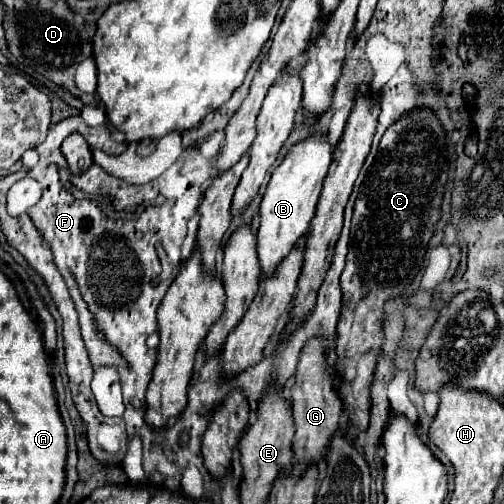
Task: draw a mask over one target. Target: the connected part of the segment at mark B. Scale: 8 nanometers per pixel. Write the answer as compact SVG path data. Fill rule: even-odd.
M327 136L309 138L291 148L279 168L275 168L267 190L261 200L259 232L257 232L257 256L261 266L261 278L273 276L277 266L289 256L297 242L307 234L315 216L315 206L323 188L325 174L333 160L333 148Z

